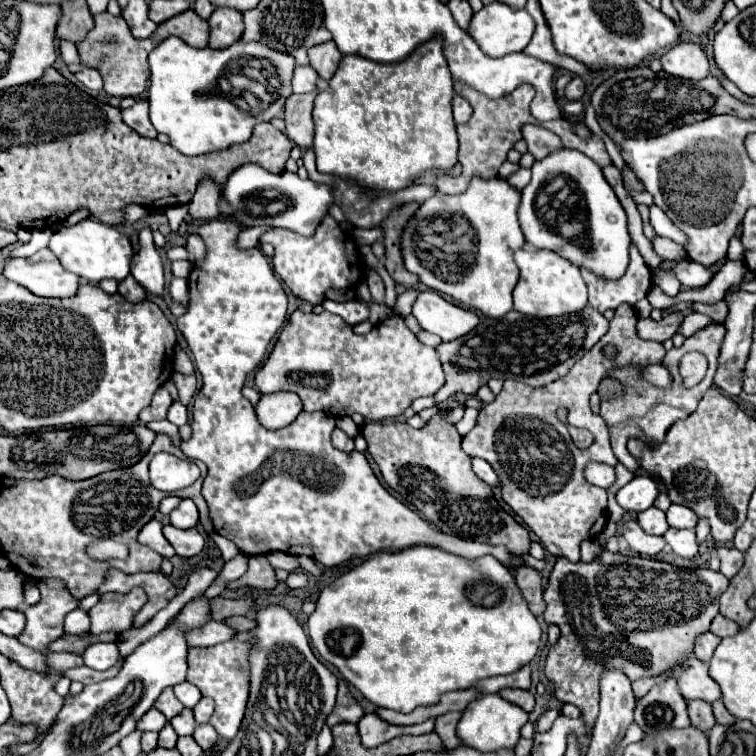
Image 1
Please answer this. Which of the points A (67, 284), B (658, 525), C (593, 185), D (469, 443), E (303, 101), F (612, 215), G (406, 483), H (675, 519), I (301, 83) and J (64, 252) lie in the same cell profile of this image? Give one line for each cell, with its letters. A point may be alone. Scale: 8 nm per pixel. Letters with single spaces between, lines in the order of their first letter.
A
B
C F
D
E
G
H
I
J

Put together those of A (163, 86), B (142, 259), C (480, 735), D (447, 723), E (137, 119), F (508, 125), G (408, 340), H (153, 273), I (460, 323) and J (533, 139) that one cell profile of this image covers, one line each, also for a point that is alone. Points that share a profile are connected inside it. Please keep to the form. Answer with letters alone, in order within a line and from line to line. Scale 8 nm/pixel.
A
B H
C
D
E
F
G
I
J

